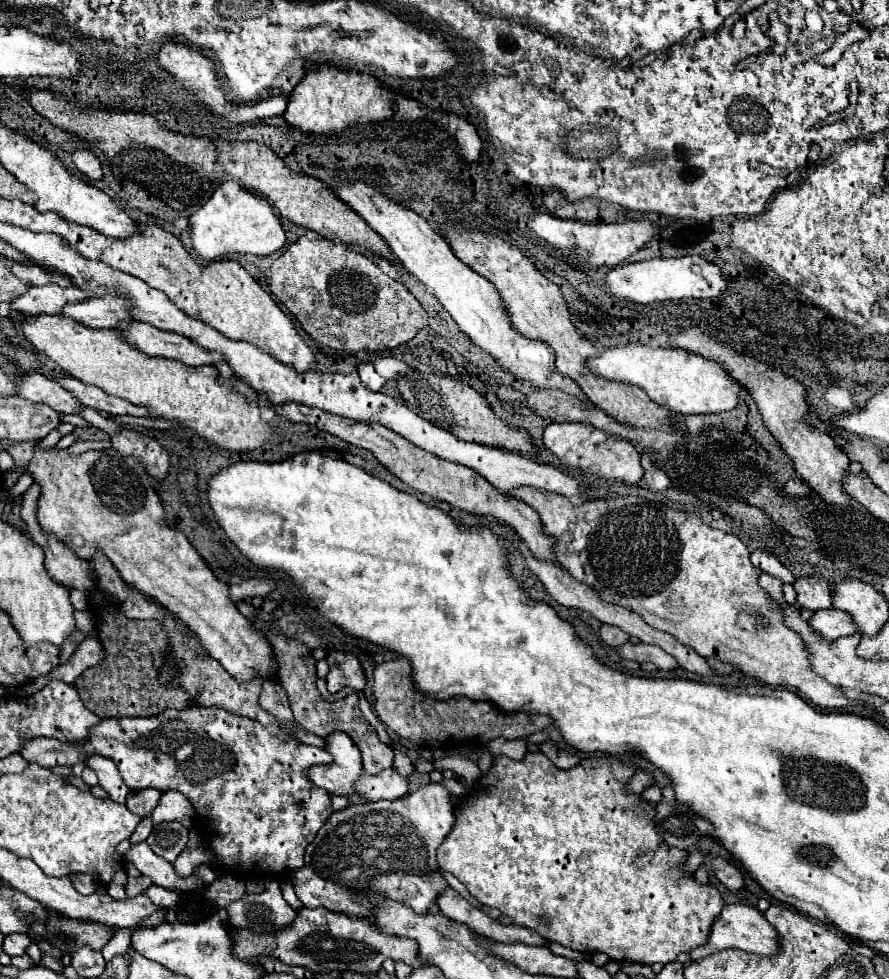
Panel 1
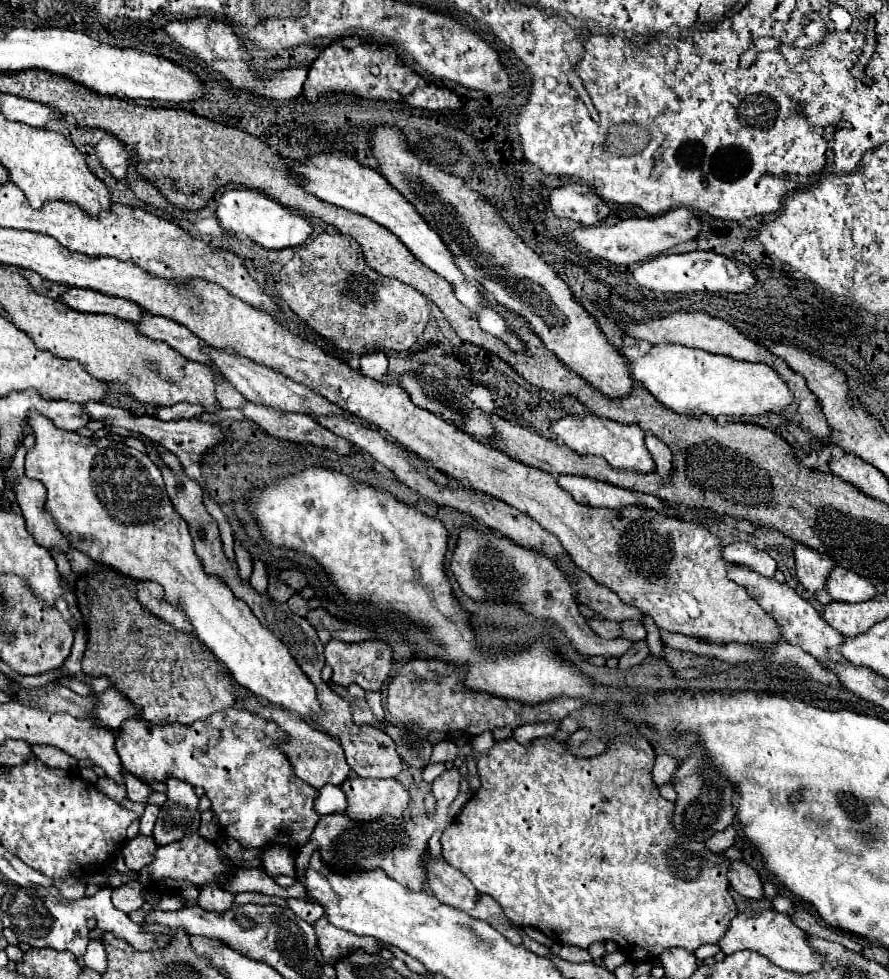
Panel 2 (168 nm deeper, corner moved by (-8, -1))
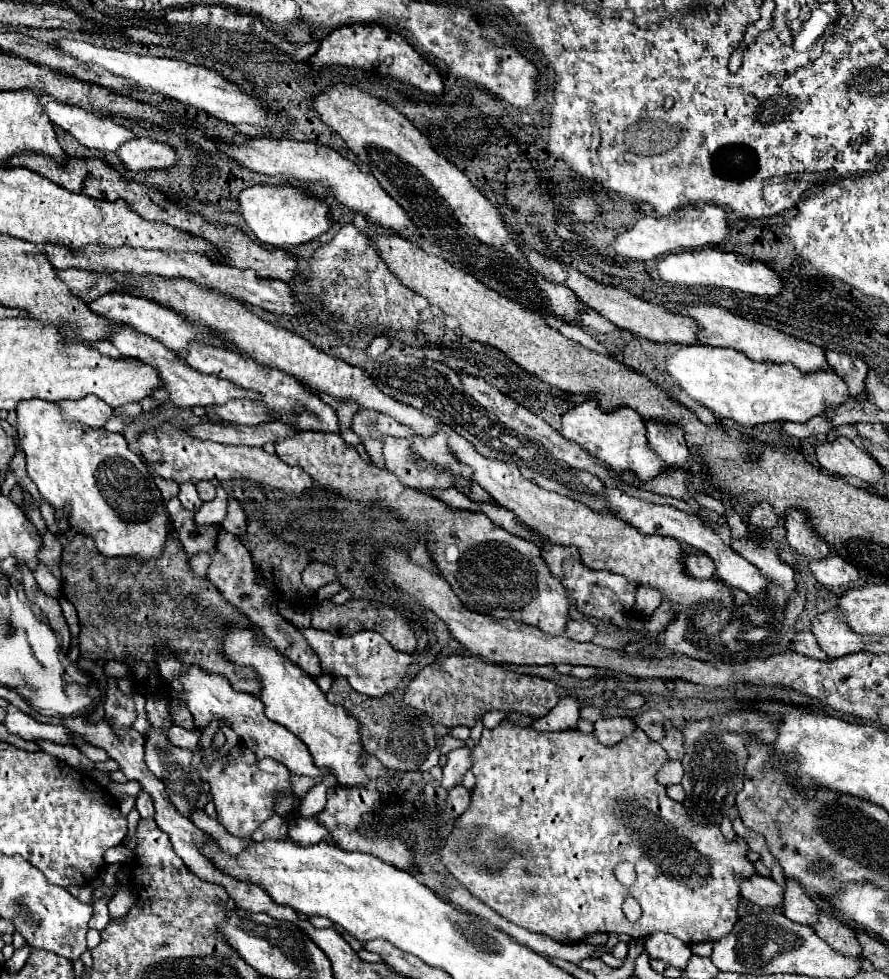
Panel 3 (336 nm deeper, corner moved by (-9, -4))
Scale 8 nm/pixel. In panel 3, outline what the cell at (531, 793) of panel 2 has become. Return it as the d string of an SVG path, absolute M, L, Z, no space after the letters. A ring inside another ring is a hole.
M501 721L495 729L483 729L481 739L473 749L471 771L473 771L477 783L471 791L471 805L455 822L455 831L441 851L443 865L449 869L449 873L457 881L461 881L461 885L471 895L475 895L479 901L485 901L485 905L493 907L493 911L497 911L501 917L505 917L507 921L511 921L511 923L515 923L515 925L519 925L519 927L523 927L531 933L549 935L551 939L555 939L559 943L577 943L577 941L585 939L585 935L589 935L589 933L625 933L633 939L641 939L641 937L649 937L655 931L671 933L687 945L695 945L695 943L703 943L703 941L717 941L717 939L731 933L731 929L737 921L741 881L755 873L753 863L747 859L749 845L739 835L733 841L727 841L723 837L723 833L719 831L719 825L693 823L689 819L683 803L669 799L667 793L665 793L665 787L655 777L665 761L667 761L665 749L659 743L651 741L639 729L635 729L629 737L625 737L623 741L619 741L617 745L611 745L611 747L597 743L597 737L593 733L581 733L579 729L567 729L567 731L557 731L557 733L541 733L541 731L535 731L533 727L519 727L519 725L509 723L509 721ZM495 859L503 863L499 873L491 873L487 869L481 869L481 865L487 865L489 861L495 861ZM621 861L629 861L629 863L635 865L637 881L631 887L623 887L613 875L615 865L621 863ZM627 895L635 897L639 901L641 909L643 909L641 919L637 919L635 923L631 923L621 909L623 899Z

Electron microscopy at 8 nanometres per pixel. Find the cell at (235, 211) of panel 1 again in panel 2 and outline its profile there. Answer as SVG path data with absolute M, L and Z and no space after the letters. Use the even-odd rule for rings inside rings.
M234 188L222 194L216 208L216 220L224 232L224 236L238 236L242 234L250 242L256 242L262 248L268 250L280 250L280 248L294 248L312 234L312 226L306 222L304 216L292 212L290 208L278 204L276 200L268 198L260 190L250 188Z

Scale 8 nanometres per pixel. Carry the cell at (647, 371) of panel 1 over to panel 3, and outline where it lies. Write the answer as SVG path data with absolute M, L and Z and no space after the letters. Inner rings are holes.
M687 345L677 349L667 359L667 373L703 407L711 409L717 417L733 419L741 425L761 423L805 423L815 415L821 415L827 407L837 407L849 399L869 399L867 391L853 397L847 383L835 369L801 373L789 363L765 363L753 361L745 353L711 345Z

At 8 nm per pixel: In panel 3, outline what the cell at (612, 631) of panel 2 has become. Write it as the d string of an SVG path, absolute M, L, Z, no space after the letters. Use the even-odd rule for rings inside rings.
M569 621L565 635L573 641L591 641L597 629L589 621Z

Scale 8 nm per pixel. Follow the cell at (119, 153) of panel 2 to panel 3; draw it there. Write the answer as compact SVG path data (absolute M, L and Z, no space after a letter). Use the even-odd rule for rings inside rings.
M147 137L137 141L127 141L119 151L117 157L129 171L147 171L147 169L165 169L175 165L177 155L175 149L167 143L159 143Z

